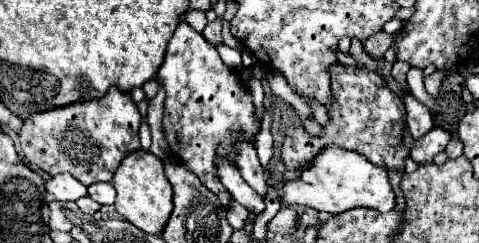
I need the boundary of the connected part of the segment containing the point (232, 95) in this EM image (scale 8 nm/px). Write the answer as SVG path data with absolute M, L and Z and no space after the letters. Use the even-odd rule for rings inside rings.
M186 22L178 24L172 40L168 42L166 58L156 74L156 80L166 90L162 132L172 154L220 198L224 208L228 208L232 198L218 178L216 160L230 158L230 162L234 162L238 156L236 144L242 138L254 142L260 132L260 122L256 118L250 92L238 74L234 76L234 72L220 60L218 50Z

